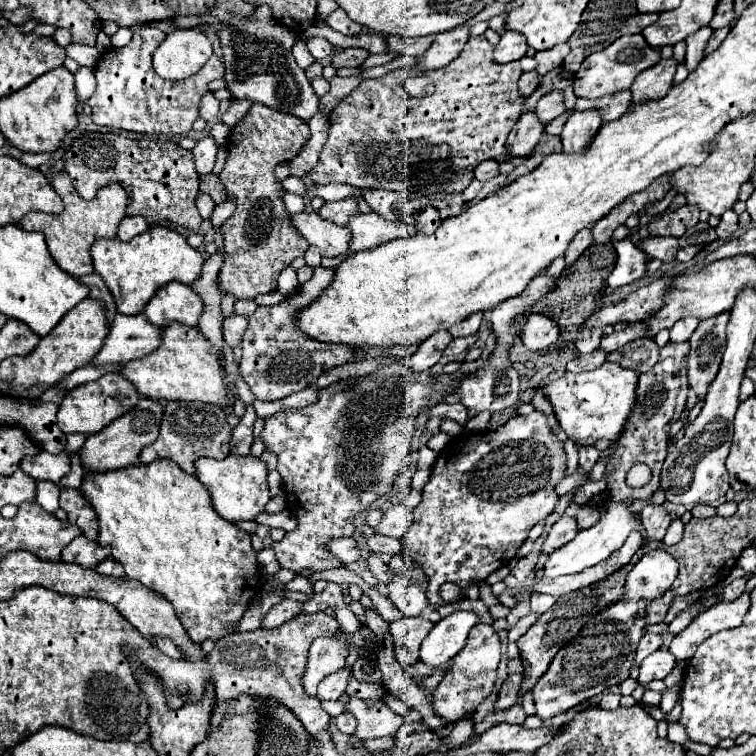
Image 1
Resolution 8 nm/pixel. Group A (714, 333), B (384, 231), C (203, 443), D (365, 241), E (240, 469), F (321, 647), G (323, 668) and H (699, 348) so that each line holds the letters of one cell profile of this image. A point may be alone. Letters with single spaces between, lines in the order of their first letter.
A H
B D
C
E
F G

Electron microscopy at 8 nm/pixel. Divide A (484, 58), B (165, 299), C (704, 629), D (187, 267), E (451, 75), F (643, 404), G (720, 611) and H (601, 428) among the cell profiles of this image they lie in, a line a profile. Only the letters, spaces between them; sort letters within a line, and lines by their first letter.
A E
B
C G
D
F
H

